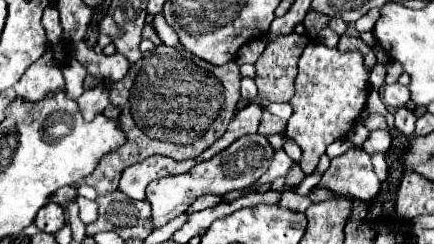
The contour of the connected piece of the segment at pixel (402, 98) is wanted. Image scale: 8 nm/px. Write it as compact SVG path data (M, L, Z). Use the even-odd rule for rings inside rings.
M393 84L393 86L385 86L383 88L383 102L385 106L389 106L391 110L403 108L409 102L409 88L401 86L401 84Z

